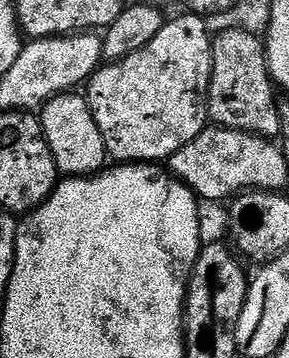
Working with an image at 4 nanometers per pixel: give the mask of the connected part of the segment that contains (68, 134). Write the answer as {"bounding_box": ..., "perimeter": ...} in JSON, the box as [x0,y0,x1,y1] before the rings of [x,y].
{"bounding_box":[41,91,109,177],"perimeter":[[[75,91],[59,94],[42,106],[41,120],[43,134],[49,143],[49,151],[53,151],[53,159],[60,174],[67,177],[89,177],[108,164],[109,154],[105,139],[97,127],[97,119],[93,119],[93,111],[86,96]]]}

